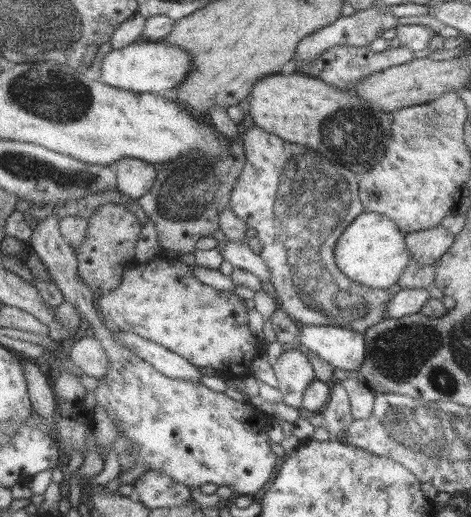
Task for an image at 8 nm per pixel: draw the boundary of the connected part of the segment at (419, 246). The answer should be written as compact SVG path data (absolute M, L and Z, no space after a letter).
M442 226L427 230L414 231L404 235L405 246L409 255L420 266L433 264L449 249L454 239L454 234Z

